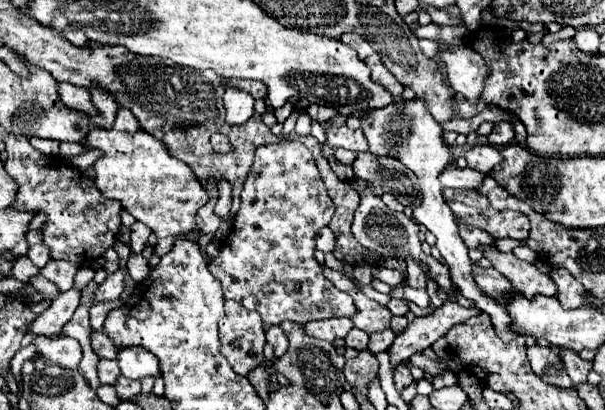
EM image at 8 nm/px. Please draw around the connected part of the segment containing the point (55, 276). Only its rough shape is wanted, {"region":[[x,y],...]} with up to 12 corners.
{"region":[[50,260],[40,274],[60,292],[74,286],[76,264]]}

